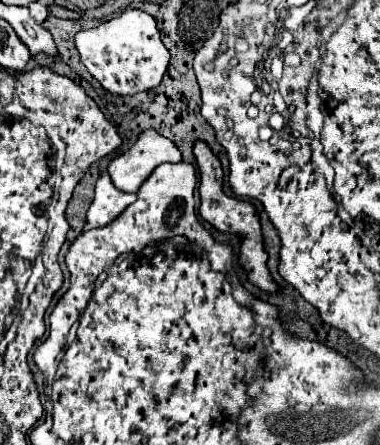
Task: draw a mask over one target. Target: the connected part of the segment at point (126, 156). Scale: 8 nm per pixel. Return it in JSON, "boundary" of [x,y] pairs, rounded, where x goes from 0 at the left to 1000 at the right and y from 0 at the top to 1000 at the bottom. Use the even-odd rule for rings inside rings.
{"boundary":[[[376,292],[334,342],[292,360],[282,382],[313,427],[361,431],[418,369],[471,360],[476,342],[445,310],[413,301],[408,292]]]}

